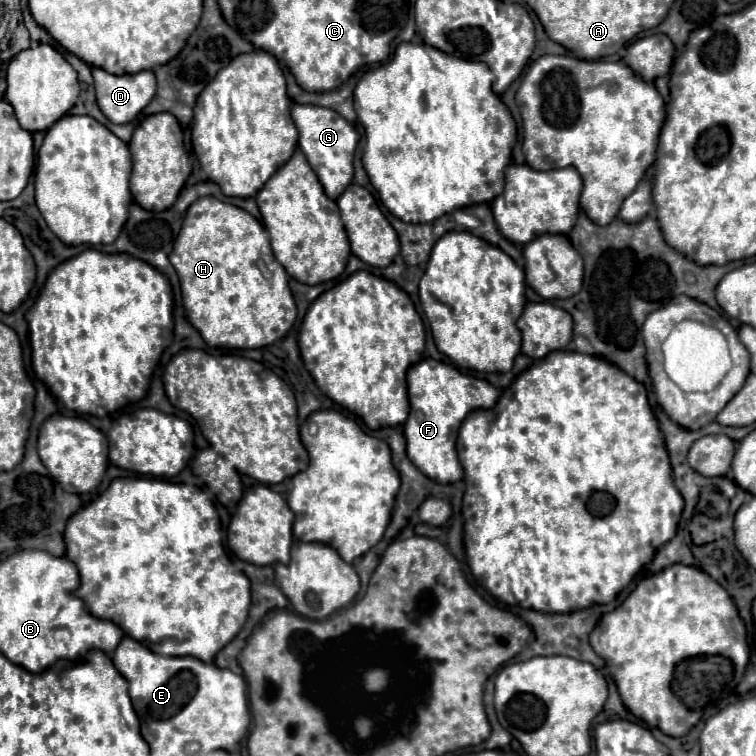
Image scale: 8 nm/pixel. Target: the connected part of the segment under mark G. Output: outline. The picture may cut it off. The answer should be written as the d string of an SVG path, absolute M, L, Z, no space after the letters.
M293 104L291 118L299 130L299 148L307 156L311 168L319 176L319 182L325 188L325 194L333 200L343 194L343 190L353 180L353 152L359 142L359 136L351 122L331 108L313 106L313 104Z

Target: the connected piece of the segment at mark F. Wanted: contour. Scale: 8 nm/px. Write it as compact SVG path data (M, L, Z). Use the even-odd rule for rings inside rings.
M423 358L407 370L407 388L411 412L403 424L407 438L407 456L415 460L415 466L431 480L437 482L457 482L463 478L463 468L457 458L455 442L457 432L465 416L479 408L493 408L499 390L487 380L459 372L453 364L437 362L433 358Z

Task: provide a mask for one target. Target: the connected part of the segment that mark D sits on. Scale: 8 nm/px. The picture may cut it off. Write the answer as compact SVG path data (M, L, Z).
M93 68L97 104L113 124L127 124L155 96L155 74L141 70L137 74L115 76L103 68Z

